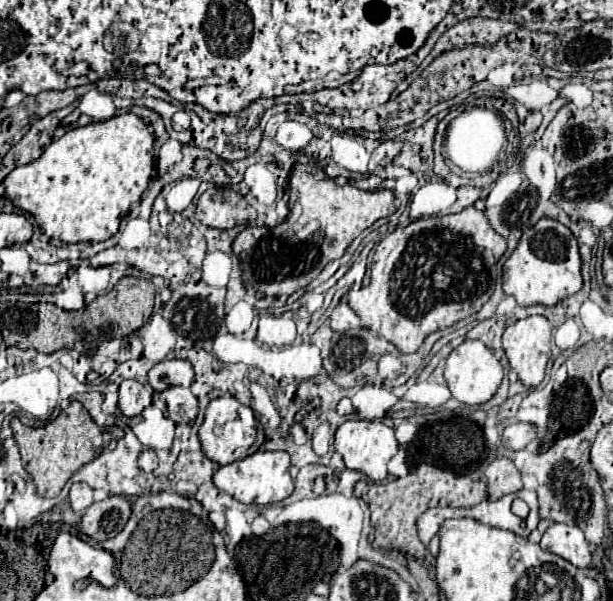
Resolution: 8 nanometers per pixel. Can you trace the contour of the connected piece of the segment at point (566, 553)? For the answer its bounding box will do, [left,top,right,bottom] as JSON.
[541,523,591,567]

